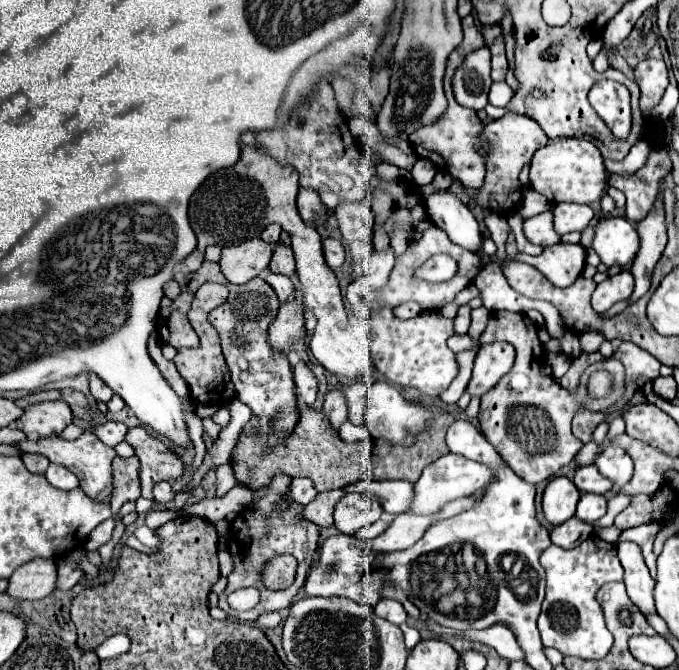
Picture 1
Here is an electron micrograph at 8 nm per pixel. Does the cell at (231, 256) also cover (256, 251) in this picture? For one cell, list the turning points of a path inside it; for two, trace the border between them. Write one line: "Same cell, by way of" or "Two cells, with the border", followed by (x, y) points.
Same cell, by way of (243, 257)

